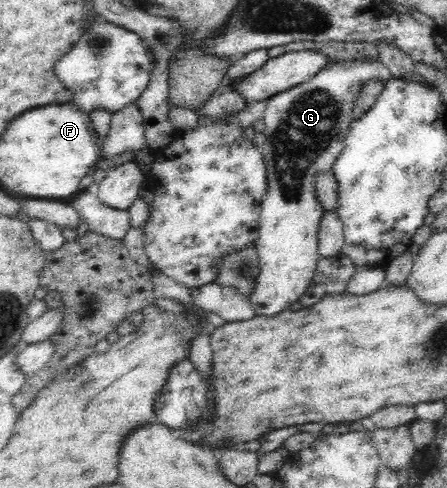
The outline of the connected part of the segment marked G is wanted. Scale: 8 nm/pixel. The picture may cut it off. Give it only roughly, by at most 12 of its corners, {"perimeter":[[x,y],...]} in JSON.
{"perimeter":[[379,59],[328,62],[268,99],[256,315],[314,277],[332,172]]}

